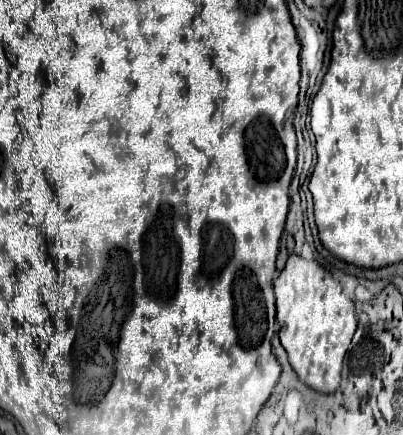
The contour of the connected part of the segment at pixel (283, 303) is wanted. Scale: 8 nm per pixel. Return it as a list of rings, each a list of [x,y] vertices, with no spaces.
[[[290,255],[286,267],[274,279],[274,293],[280,341],[288,353],[292,369],[298,373],[298,379],[314,391],[334,393],[340,385],[344,355],[358,327],[352,299],[322,265],[298,255]]]

